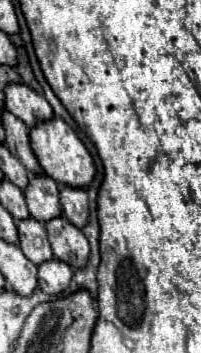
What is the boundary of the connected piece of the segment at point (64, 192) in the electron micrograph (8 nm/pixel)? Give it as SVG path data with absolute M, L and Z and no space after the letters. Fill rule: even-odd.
M63 186L59 190L59 198L61 198L61 208L63 208L65 218L71 224L75 224L77 228L83 228L87 224L87 216L89 216L87 192L83 188Z

